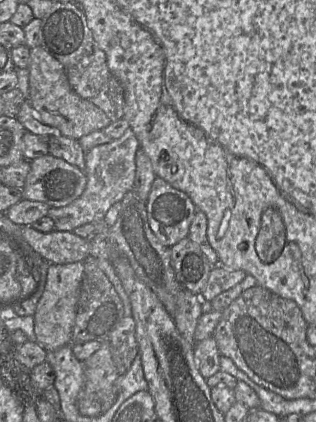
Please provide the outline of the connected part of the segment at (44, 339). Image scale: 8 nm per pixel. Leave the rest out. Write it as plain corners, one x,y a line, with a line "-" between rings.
83,262
47,265
45,288
33,316
36,342
47,352
71,344
83,274

